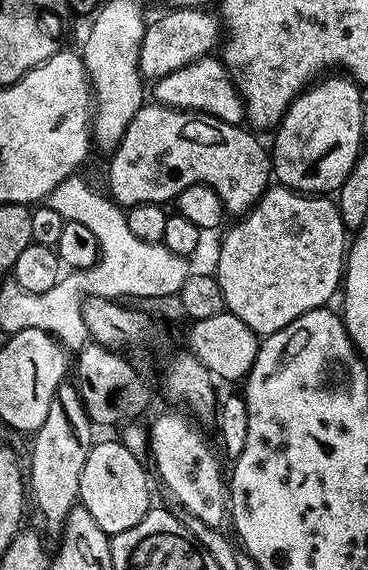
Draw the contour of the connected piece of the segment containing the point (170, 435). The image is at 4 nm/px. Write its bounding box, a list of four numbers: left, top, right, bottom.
[147,412,227,526]

